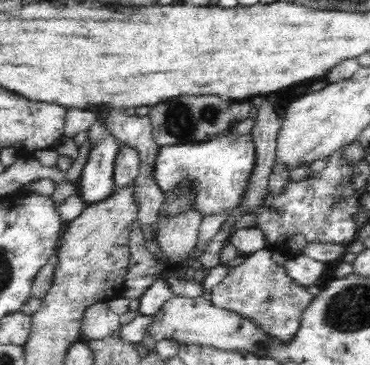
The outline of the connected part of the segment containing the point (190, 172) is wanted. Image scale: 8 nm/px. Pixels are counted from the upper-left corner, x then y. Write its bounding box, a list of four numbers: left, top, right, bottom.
[154,131,256,218]

